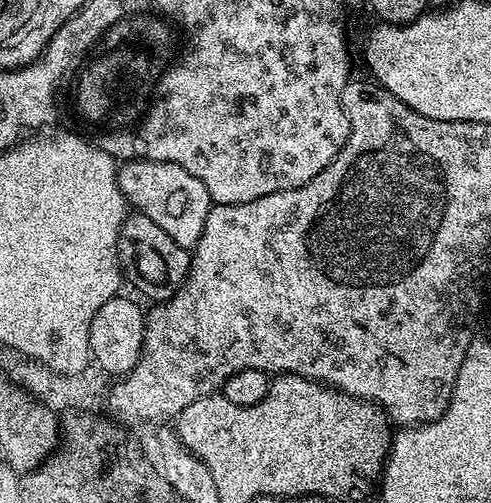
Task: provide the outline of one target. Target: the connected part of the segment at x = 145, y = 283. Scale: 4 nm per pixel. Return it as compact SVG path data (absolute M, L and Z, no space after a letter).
M134 211L126 218L120 227L118 236L118 261L122 264L125 280L130 281L146 297L151 297L151 302L161 303L172 296L178 288L186 282L190 273L191 254L168 235L168 231L156 227L152 219L144 214Z

